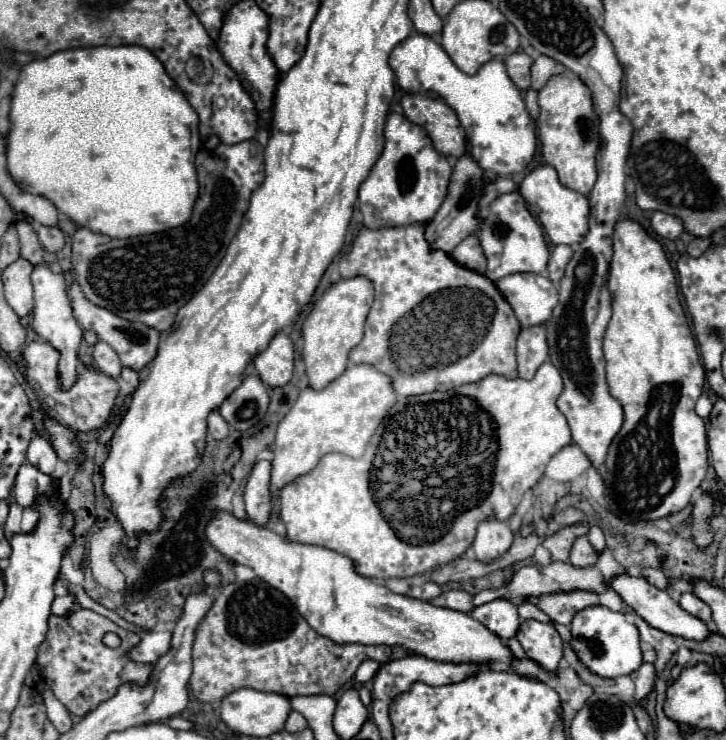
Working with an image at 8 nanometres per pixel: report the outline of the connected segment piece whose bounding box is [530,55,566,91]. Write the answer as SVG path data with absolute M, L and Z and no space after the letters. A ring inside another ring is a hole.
M538 55L534 59L534 65L532 65L532 89L540 91L544 87L544 83L552 77L552 75L558 75L558 73L564 73L566 67L546 55Z

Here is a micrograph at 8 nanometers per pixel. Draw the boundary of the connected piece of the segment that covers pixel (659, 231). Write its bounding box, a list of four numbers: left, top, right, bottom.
[650,211,684,239]

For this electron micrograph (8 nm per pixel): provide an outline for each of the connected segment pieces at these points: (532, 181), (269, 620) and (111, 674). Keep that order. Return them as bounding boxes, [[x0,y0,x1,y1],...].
[[520,165,588,245],[190,579,392,703],[36,607,152,717]]

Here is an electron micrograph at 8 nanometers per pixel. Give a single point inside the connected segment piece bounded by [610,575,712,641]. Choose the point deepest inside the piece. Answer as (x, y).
(657, 607)

